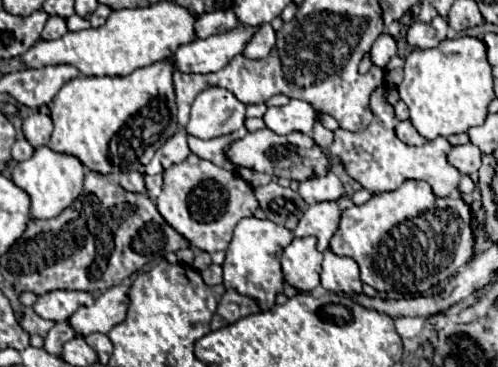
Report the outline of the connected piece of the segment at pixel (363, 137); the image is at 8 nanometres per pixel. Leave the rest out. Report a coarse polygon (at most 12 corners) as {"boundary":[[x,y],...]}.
{"boundary":[[373,91],[365,131],[337,129],[327,149],[371,193],[407,179],[457,193],[461,173],[439,137],[409,147],[397,117]]}

